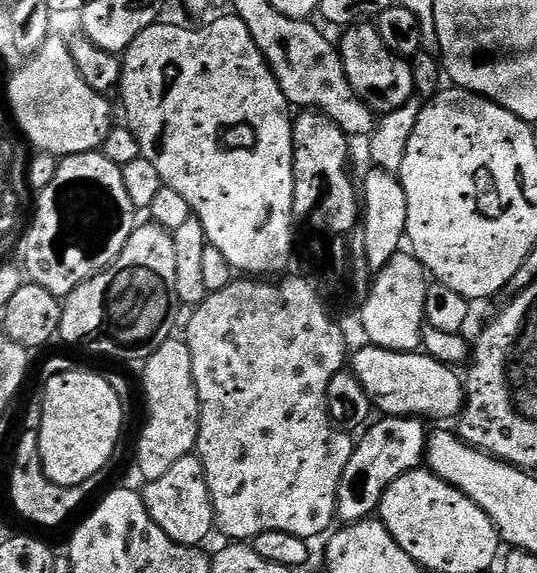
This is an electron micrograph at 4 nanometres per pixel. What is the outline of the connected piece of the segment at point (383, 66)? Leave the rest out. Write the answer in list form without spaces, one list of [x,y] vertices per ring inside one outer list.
[[[371,21],[353,24],[341,34],[344,35],[338,38],[338,49],[348,83],[361,98],[370,103],[373,111],[381,115],[389,114],[414,97],[416,85],[412,75],[412,62],[388,48]]]

